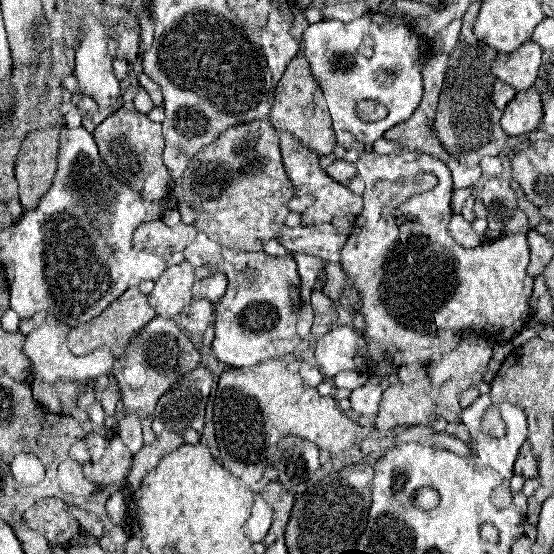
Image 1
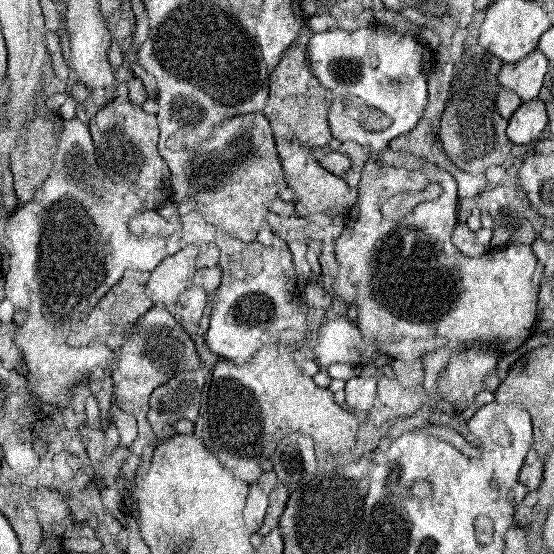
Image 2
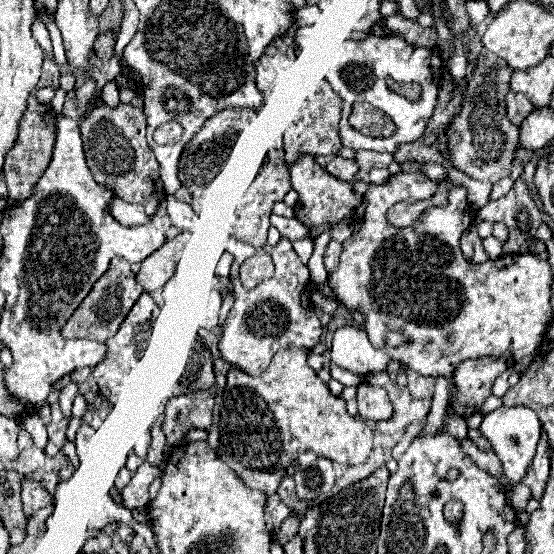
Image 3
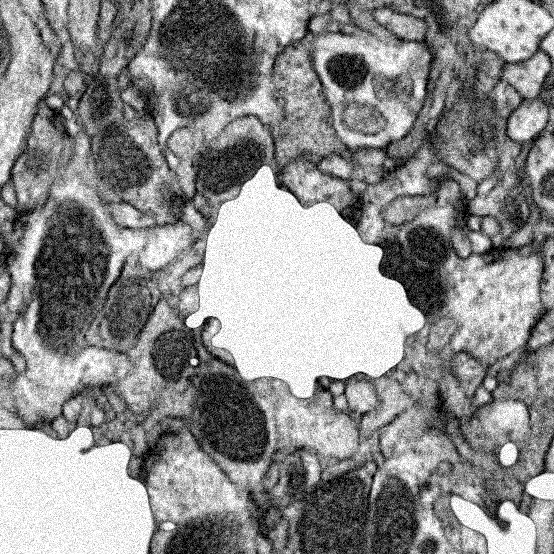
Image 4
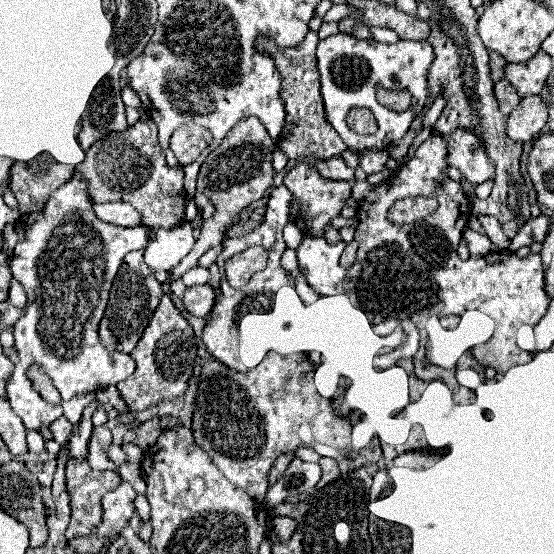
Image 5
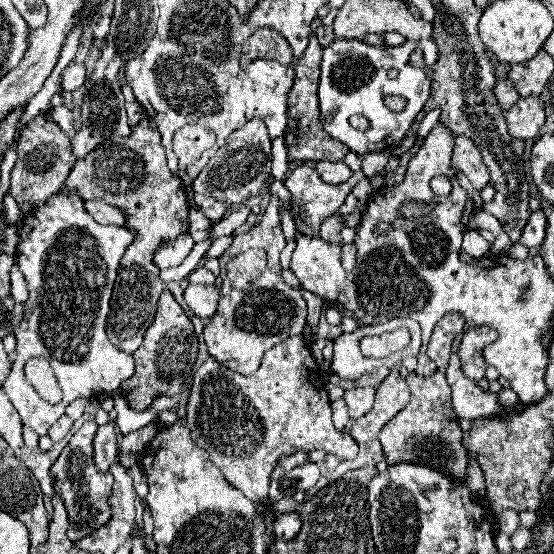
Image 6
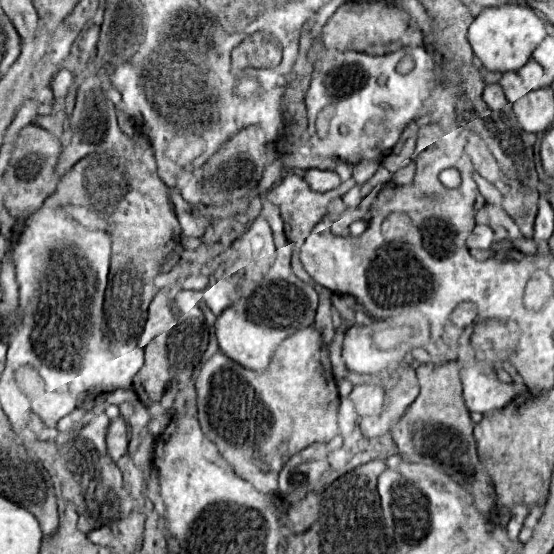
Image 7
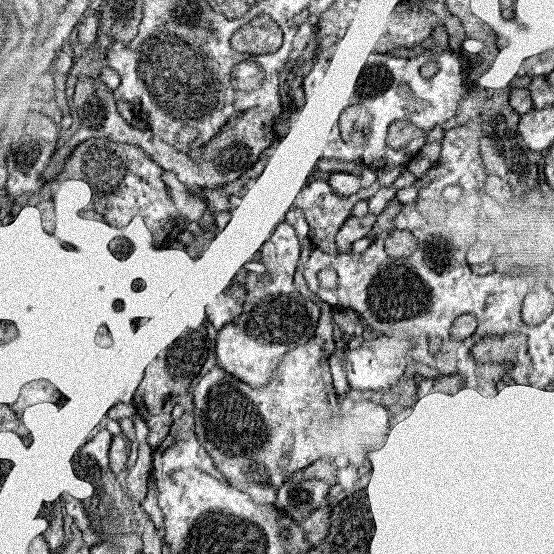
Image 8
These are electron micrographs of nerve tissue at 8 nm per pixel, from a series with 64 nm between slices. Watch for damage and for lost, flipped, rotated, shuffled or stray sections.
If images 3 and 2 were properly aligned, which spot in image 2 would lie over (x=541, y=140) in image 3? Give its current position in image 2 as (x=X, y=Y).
(x=529, y=133)

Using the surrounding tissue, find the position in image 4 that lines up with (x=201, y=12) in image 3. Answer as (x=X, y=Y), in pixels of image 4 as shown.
(x=214, y=20)

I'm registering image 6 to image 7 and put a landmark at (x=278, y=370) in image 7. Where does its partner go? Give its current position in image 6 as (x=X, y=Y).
(x=268, y=377)

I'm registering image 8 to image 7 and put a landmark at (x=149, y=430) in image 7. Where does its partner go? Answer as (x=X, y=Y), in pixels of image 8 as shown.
(x=148, y=443)

